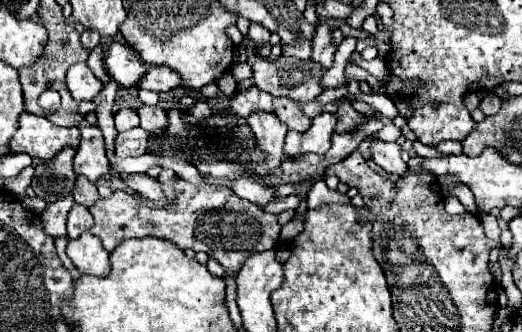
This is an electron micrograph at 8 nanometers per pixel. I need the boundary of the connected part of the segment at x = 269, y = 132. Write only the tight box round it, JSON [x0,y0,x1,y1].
[247,111,287,171]

